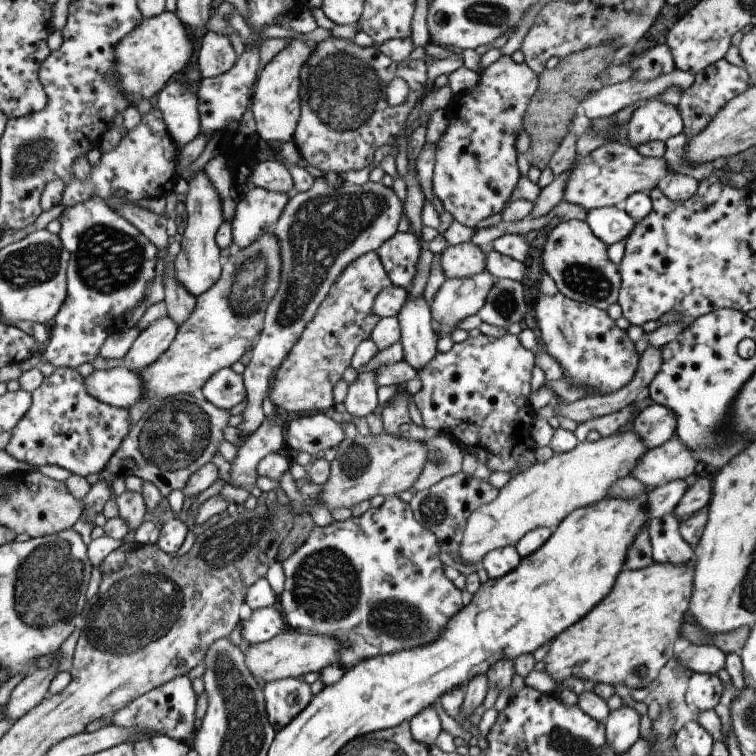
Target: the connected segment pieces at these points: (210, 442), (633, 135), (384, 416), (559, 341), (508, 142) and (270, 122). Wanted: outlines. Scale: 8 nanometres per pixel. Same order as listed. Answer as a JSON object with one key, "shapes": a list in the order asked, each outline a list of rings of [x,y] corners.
{"shapes":[[[[179,394],[175,397],[167,397],[162,400],[155,400],[149,403],[147,411],[141,416],[138,422],[130,426],[127,434],[115,453],[109,458],[102,476],[108,481],[115,476],[127,478],[135,476],[140,480],[151,482],[161,497],[167,497],[172,490],[182,490],[187,478],[197,470],[199,466],[210,462],[211,456],[217,451],[219,442],[223,439],[223,428],[227,427],[227,410],[219,410],[199,395]]],[[[648,99],[643,106],[631,112],[626,128],[629,144],[664,142],[682,132],[682,121],[675,106]]],[[[395,394],[385,404],[380,413],[383,433],[413,442],[421,442],[425,436],[424,428],[415,426],[407,411],[407,398],[403,394]]],[[[539,292],[534,306],[539,338],[545,348],[544,352],[550,354],[551,358],[561,366],[562,377],[569,382],[569,386],[587,386],[589,394],[585,394],[585,398],[605,396],[627,386],[627,382],[633,378],[637,370],[637,364],[640,364],[640,355],[635,351],[634,343],[628,338],[626,332],[619,330],[605,311],[570,300],[559,292],[553,296],[544,296]]],[[[501,56],[479,74],[479,82],[473,90],[452,95],[447,109],[451,112],[451,122],[435,144],[431,183],[433,194],[439,199],[443,210],[458,224],[476,228],[483,218],[502,212],[503,204],[509,200],[520,177],[514,142],[522,130],[521,118],[529,106],[529,98],[536,93],[537,81],[538,76],[524,63],[516,64],[510,56]]],[[[291,38],[285,48],[270,62],[267,62],[259,72],[255,88],[251,96],[251,114],[255,126],[255,135],[262,141],[277,141],[279,143],[292,141],[300,116],[299,102],[299,70],[303,62],[309,58],[314,46],[309,46],[305,40]]]]}

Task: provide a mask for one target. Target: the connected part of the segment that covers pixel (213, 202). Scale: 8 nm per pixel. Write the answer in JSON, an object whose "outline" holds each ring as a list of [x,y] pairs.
{"outline":[[[203,169],[197,170],[189,180],[186,180],[187,192],[185,192],[185,211],[182,218],[182,225],[185,227],[181,232],[179,242],[179,253],[173,260],[173,274],[175,280],[193,296],[203,294],[219,278],[222,260],[220,249],[215,242],[215,232],[224,220],[221,218],[221,200],[215,188],[211,186],[209,178],[203,174]]]}

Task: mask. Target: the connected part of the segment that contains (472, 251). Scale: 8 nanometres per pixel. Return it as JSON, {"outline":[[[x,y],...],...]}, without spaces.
{"outline":[[[471,242],[447,245],[439,253],[445,279],[471,278],[485,270],[485,250]]]}

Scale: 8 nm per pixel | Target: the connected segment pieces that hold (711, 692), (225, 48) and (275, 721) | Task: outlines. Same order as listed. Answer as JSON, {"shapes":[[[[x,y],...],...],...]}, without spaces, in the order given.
{"shapes":[[[[690,673],[684,702],[696,717],[713,709],[719,703],[721,693],[722,683],[716,674]]],[[[206,32],[195,50],[195,66],[202,78],[217,77],[233,66],[236,52],[227,36]]],[[[296,677],[265,682],[262,696],[265,715],[277,733],[305,709],[312,695],[309,684]]]]}

